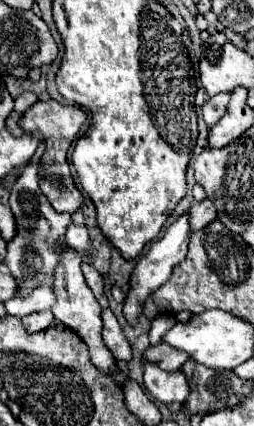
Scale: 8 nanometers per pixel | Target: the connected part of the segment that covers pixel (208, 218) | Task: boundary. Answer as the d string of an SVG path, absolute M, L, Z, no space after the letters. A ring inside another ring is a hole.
M206 198L202 202L194 202L192 208L188 210L188 216L190 216L188 220L190 220L192 230L202 230L206 224L210 224L210 222L216 220L216 208Z

